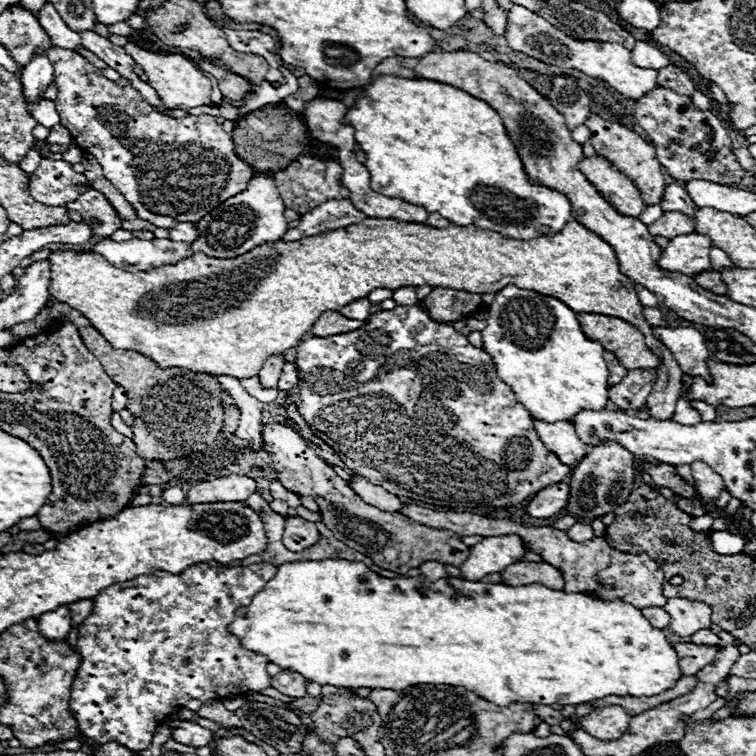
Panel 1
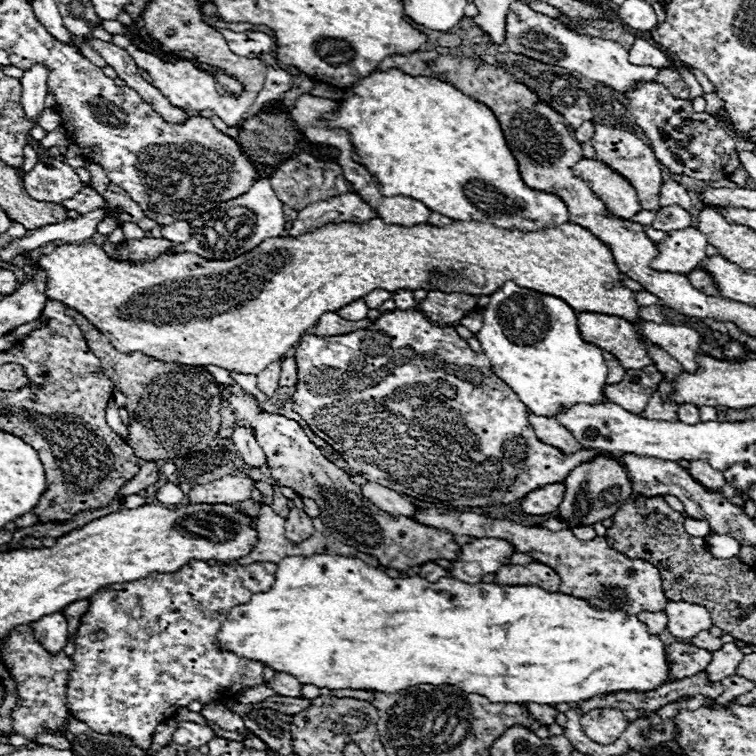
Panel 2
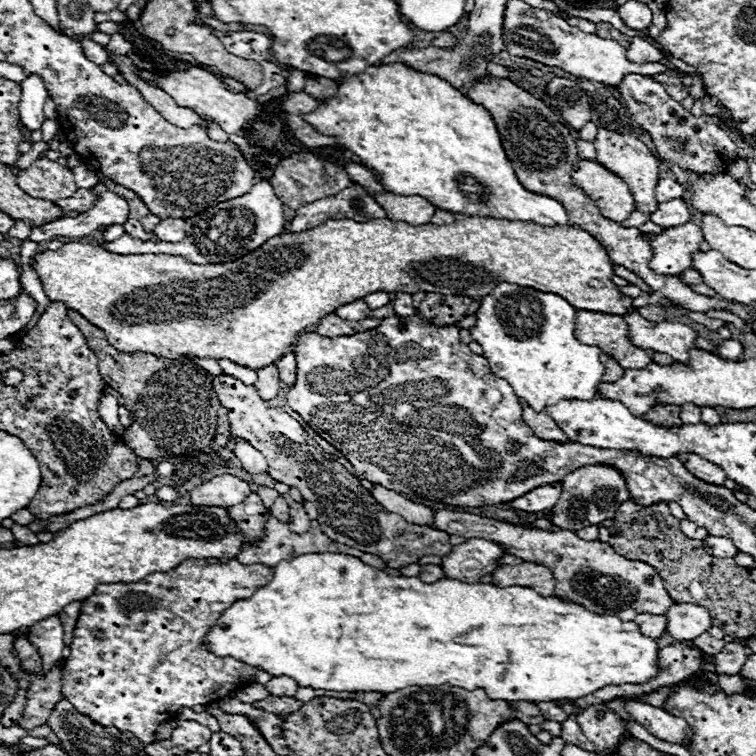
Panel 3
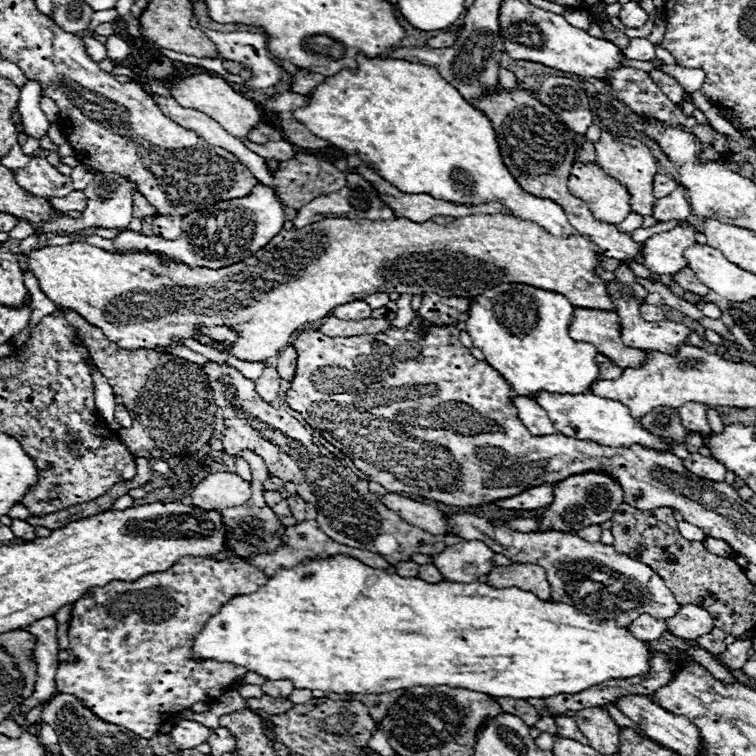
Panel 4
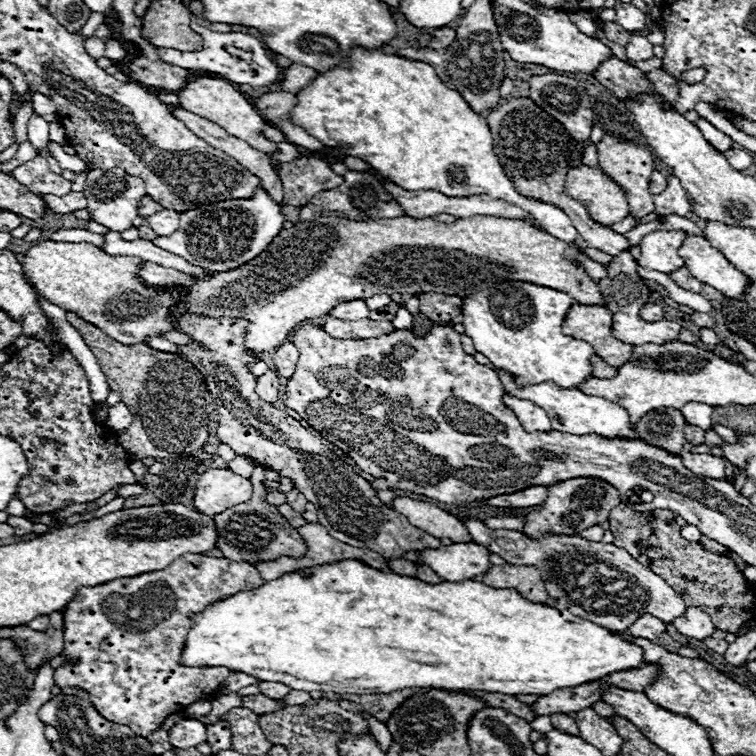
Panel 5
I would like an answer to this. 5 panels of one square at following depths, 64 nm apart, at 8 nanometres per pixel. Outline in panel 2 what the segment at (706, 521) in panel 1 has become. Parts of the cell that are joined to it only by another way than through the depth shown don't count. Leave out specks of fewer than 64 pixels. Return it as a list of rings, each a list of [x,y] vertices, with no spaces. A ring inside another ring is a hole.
[[[686,518],[684,520],[684,528],[686,528],[686,532],[690,532],[692,536],[708,536],[710,534],[710,526],[706,524],[706,522],[702,522],[702,520],[692,520],[692,518]]]

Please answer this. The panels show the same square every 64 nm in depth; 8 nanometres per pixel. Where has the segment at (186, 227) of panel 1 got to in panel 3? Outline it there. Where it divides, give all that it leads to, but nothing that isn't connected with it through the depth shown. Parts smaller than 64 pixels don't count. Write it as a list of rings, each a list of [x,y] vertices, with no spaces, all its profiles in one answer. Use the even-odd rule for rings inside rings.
[[[180,218],[160,220],[152,232],[154,232],[154,236],[158,240],[164,240],[164,242],[178,242],[178,240],[184,240],[186,238],[184,220],[180,220]]]

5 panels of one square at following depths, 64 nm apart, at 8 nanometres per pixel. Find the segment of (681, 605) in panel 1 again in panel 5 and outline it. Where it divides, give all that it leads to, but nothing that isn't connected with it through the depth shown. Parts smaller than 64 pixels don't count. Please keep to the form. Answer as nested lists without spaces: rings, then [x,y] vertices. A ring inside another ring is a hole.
[[[690,606],[686,610],[686,614],[676,618],[672,624],[676,626],[676,630],[680,634],[684,634],[688,638],[694,638],[694,640],[704,640],[704,638],[712,636],[714,630],[716,630],[710,616],[706,612],[702,612],[700,608],[696,608],[696,606]]]

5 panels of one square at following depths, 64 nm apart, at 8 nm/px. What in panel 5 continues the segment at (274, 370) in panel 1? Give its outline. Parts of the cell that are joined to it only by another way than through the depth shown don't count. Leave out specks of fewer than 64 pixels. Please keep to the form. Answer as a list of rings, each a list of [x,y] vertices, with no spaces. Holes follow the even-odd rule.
[[[268,370],[266,374],[262,374],[256,382],[256,392],[262,400],[274,404],[278,400],[278,392],[280,392],[280,382],[278,382],[278,374],[274,370]]]

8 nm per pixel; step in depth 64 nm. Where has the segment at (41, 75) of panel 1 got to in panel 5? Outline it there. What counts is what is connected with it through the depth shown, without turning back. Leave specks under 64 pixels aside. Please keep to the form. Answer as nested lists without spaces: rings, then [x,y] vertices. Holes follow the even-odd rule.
[[[32,114],[30,122],[28,122],[28,142],[34,146],[34,150],[40,154],[46,150],[46,144],[50,142],[48,136],[48,122],[42,120],[40,116]]]

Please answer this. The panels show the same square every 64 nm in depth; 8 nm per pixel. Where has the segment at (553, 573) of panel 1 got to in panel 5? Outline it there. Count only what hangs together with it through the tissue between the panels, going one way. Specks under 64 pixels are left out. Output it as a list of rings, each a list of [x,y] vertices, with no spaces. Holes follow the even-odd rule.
[[[512,564],[492,566],[484,574],[482,582],[492,588],[514,588],[530,602],[544,604],[544,600],[548,598],[540,572],[534,566],[512,566]]]

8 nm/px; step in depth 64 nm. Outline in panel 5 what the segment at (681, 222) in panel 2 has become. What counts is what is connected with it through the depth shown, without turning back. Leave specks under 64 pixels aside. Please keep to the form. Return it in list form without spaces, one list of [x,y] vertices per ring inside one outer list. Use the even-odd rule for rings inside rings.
[[[668,176],[668,186],[664,192],[660,192],[658,196],[654,196],[654,212],[658,216],[666,216],[666,214],[680,214],[680,216],[688,216],[690,214],[690,202],[688,202],[688,194],[686,190],[680,186],[676,176]]]

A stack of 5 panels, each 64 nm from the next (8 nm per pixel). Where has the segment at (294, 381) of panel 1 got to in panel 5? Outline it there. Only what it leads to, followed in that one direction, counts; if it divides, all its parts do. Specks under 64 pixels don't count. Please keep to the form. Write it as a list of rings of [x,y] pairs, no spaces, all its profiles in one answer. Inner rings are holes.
[[[286,340],[276,352],[274,352],[274,366],[276,366],[276,372],[284,378],[290,378],[294,374],[294,368],[296,368],[296,360],[298,360],[298,348]]]

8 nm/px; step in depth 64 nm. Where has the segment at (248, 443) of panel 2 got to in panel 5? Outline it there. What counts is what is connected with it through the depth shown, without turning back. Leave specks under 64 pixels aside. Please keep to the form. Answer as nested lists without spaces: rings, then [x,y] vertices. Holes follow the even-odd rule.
[[[256,462],[256,468],[252,472],[252,484],[254,484],[254,496],[248,502],[242,502],[238,506],[228,508],[226,512],[220,512],[214,516],[218,540],[216,546],[224,554],[224,558],[234,562],[248,562],[258,564],[258,560],[278,560],[278,556],[304,556],[308,552],[308,546],[304,538],[298,534],[298,530],[290,528],[286,518],[278,512],[276,506],[270,506],[266,502],[266,490],[264,490],[264,468]]]

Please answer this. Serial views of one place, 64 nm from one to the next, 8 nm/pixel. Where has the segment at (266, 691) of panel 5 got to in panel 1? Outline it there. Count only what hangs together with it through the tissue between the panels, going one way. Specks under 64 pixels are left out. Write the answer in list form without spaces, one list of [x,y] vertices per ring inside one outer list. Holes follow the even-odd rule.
[[[282,670],[280,674],[276,674],[270,682],[272,688],[276,688],[278,692],[292,696],[292,698],[306,696],[306,684],[308,682],[302,676],[298,676],[296,672],[288,672],[288,670]]]

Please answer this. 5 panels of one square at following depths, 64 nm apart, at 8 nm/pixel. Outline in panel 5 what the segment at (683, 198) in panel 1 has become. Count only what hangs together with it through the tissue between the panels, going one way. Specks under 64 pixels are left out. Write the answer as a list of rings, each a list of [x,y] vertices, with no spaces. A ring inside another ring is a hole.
[[[654,170],[652,172],[652,176],[650,176],[650,192],[652,194],[660,194],[664,188],[666,188],[666,176],[664,174],[660,174],[658,170]]]

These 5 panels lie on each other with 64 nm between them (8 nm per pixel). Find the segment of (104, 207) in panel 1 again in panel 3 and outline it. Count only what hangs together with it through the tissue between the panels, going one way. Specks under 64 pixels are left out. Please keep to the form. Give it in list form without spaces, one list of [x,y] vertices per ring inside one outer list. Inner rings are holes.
[[[80,188],[78,192],[74,192],[74,196],[70,196],[70,200],[56,200],[54,204],[60,206],[64,212],[70,212],[70,210],[86,212],[88,208],[94,206],[94,200],[96,200],[96,198],[90,194],[90,190]]]

